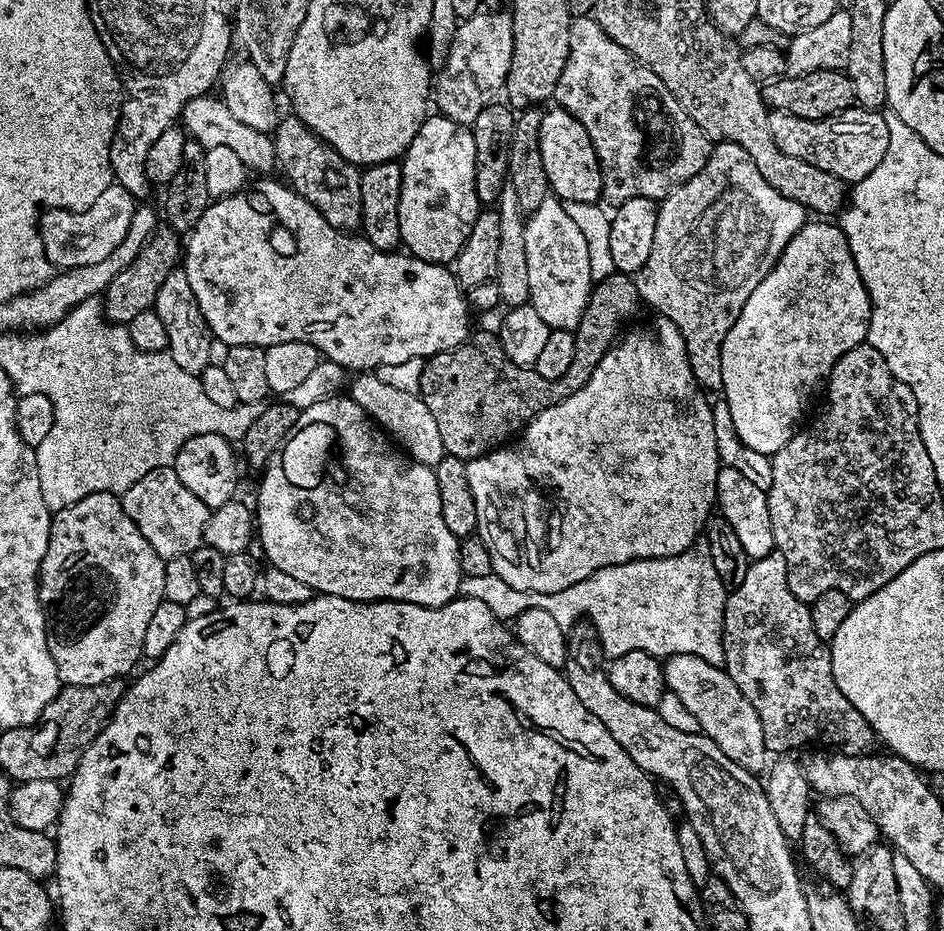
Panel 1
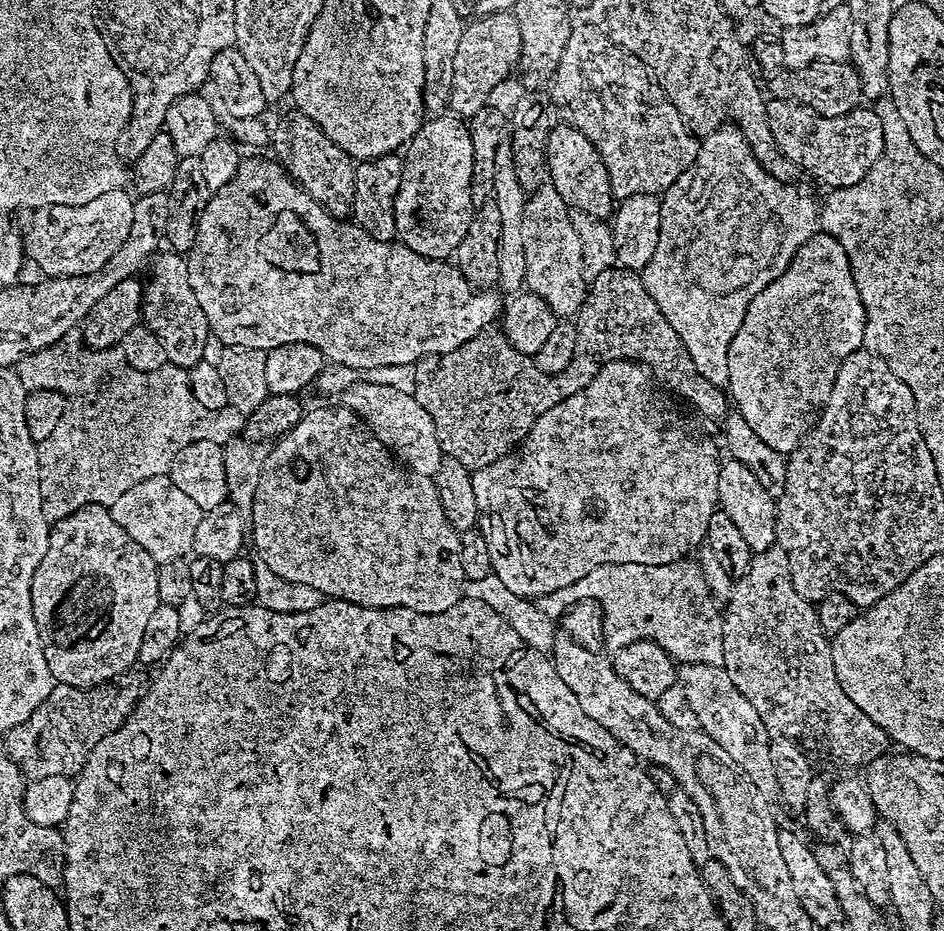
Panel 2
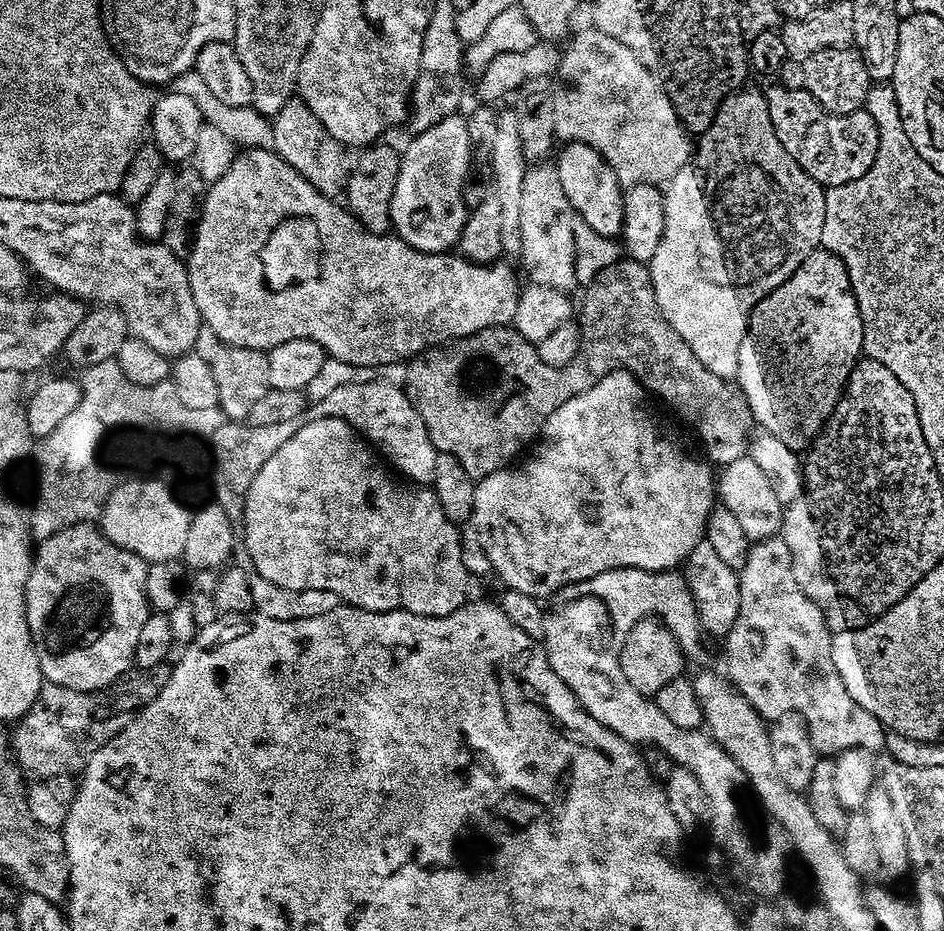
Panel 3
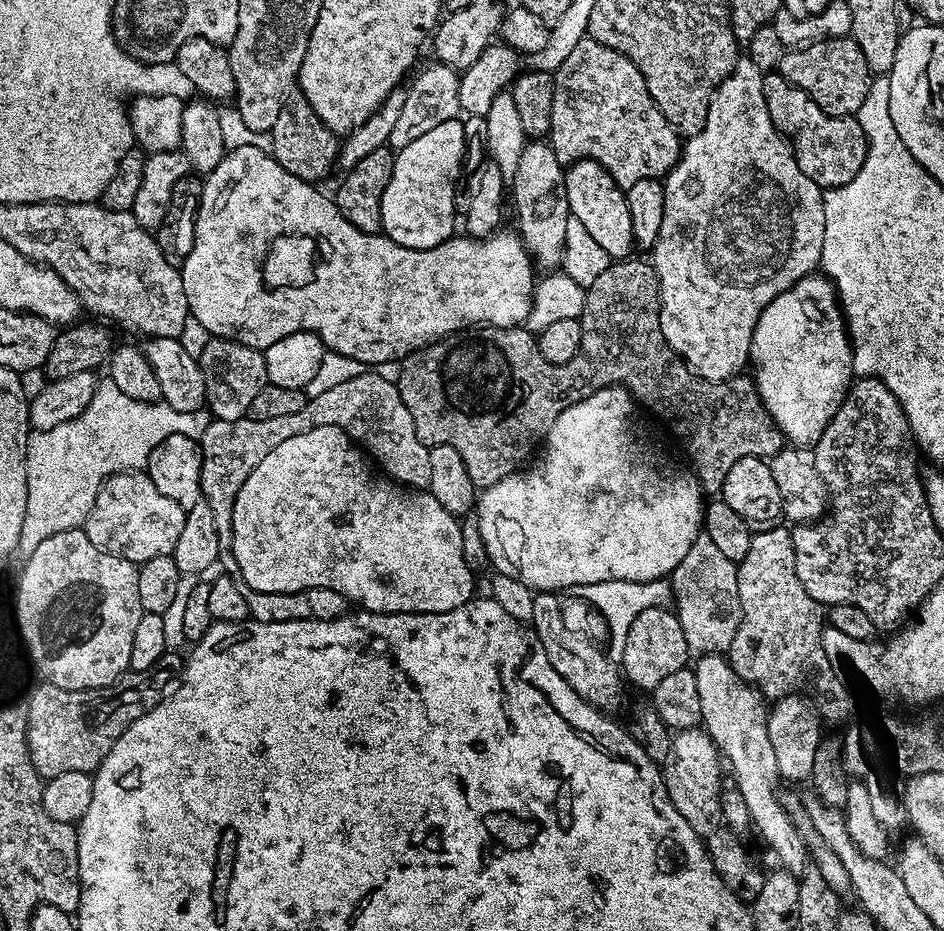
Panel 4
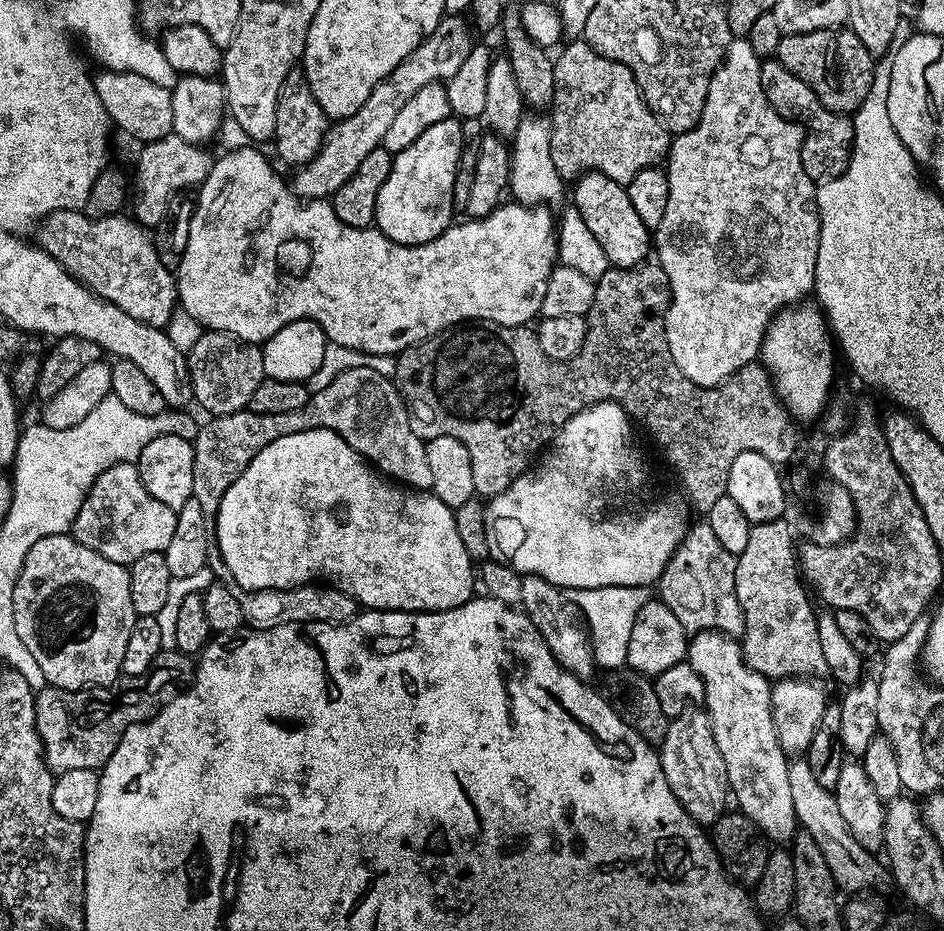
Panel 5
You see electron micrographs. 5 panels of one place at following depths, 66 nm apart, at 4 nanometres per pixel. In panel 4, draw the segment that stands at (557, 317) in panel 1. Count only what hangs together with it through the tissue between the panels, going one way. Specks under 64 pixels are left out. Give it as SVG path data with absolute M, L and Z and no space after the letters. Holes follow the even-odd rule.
M529 142L522 150L518 170L510 178L510 200L516 203L516 220L520 223L518 235L524 241L528 255L544 270L562 265L566 222L570 215L564 189L565 169L558 162L551 143Z

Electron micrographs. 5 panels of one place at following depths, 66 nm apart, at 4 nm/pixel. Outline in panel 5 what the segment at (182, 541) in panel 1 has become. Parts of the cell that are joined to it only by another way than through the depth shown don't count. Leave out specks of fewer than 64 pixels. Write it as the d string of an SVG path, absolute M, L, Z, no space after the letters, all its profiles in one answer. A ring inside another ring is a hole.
M135 463L115 464L103 472L86 494L70 532L82 546L98 550L102 558L130 566L142 554L163 552L174 538L177 509L158 502L146 486L142 486L139 467Z

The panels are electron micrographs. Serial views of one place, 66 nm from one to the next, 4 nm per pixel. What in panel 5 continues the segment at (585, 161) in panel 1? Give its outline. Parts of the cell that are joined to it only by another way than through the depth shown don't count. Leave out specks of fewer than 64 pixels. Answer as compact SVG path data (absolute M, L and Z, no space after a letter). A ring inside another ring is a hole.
M585 171L575 181L576 189L571 189L574 201L582 221L602 246L609 265L613 268L634 268L643 264L650 256L650 229L638 218L634 205L630 203L625 185L614 182L606 174Z

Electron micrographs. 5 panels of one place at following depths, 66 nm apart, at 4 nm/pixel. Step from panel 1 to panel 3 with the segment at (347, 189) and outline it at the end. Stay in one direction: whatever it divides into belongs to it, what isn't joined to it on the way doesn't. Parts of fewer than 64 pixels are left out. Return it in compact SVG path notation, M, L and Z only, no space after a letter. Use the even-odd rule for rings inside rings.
M293 98L270 121L274 136L272 151L277 152L287 164L294 166L294 170L298 170L298 174L302 174L302 178L309 180L324 196L339 197L348 184L350 156L344 145L328 133L318 118L314 118L314 110L310 110L304 100Z

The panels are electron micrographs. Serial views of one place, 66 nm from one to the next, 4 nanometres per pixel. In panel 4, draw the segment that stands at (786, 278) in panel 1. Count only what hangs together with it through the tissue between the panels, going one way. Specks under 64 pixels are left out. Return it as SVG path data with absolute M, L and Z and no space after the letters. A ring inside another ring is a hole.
M803 276L762 310L754 326L750 364L756 367L756 392L785 441L801 450L815 448L854 383L848 325L827 276Z

